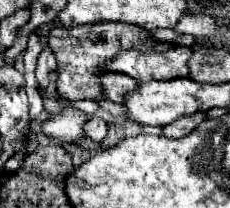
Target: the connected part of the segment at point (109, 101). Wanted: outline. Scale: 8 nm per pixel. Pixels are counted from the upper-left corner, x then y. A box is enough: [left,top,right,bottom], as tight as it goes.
[96,73,138,119]

